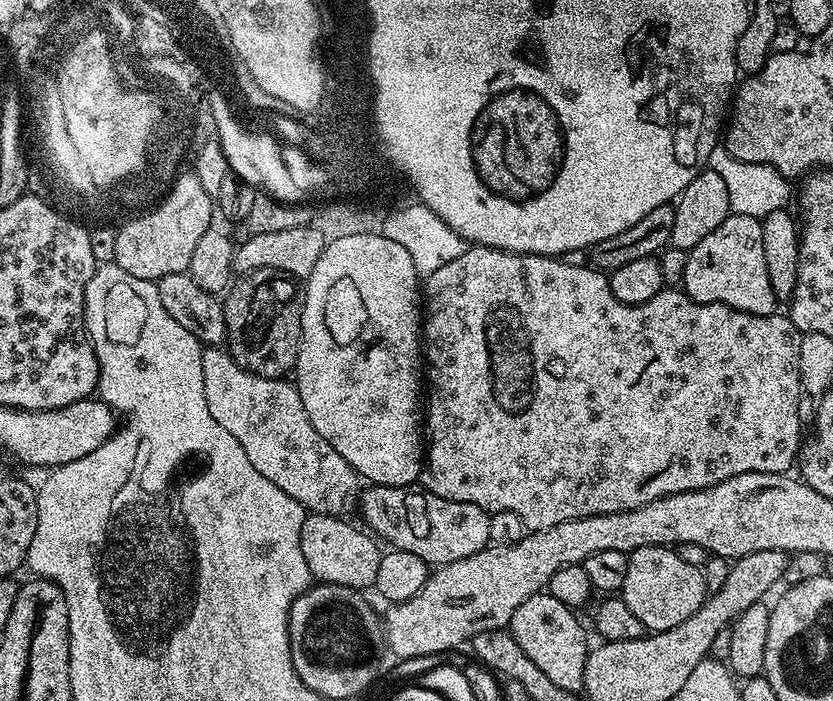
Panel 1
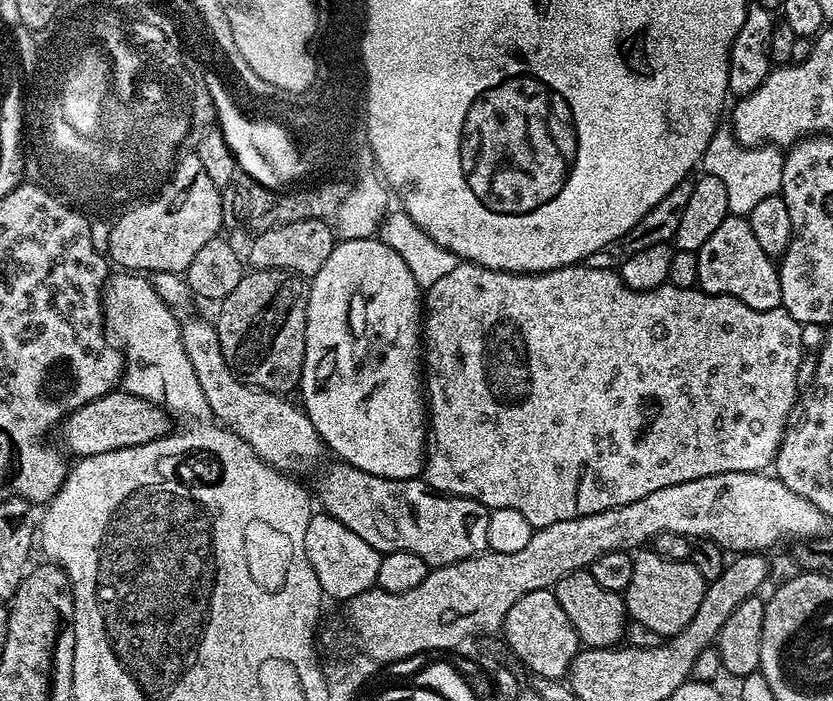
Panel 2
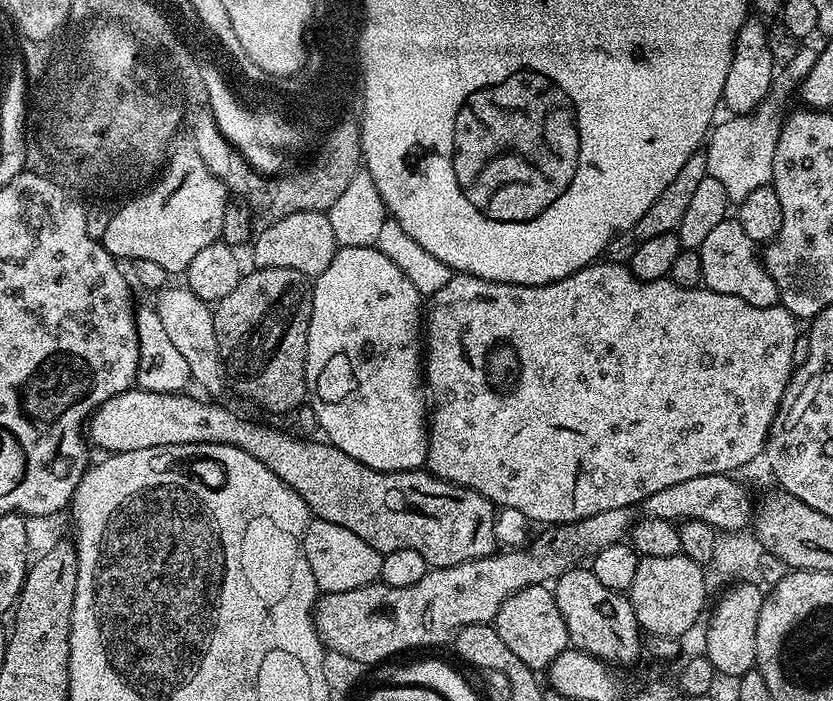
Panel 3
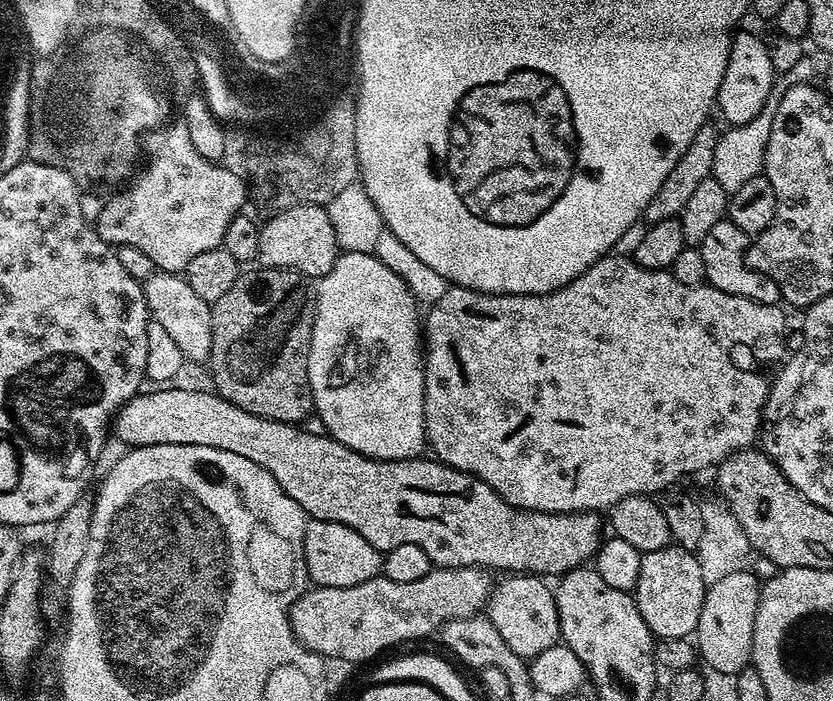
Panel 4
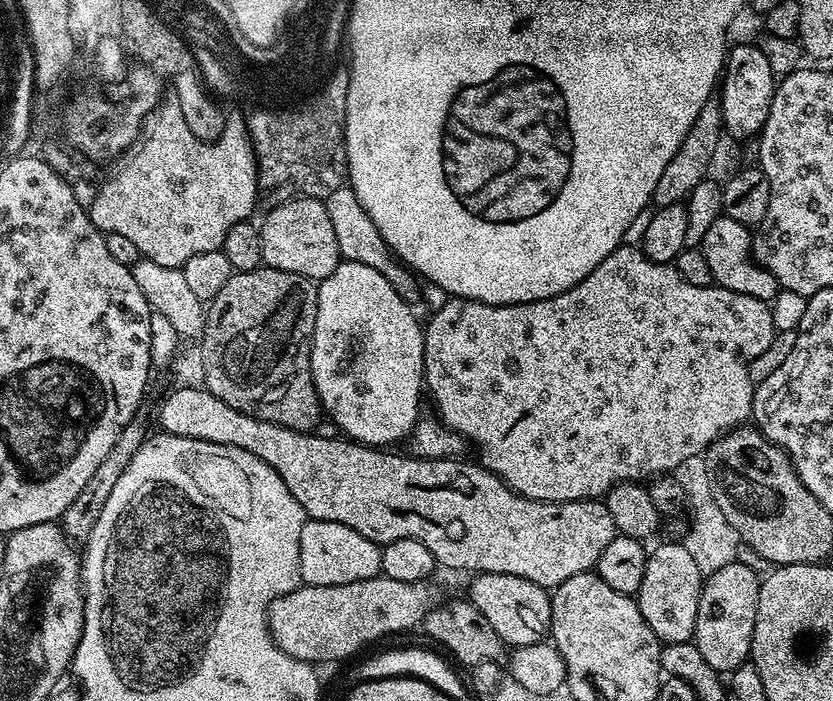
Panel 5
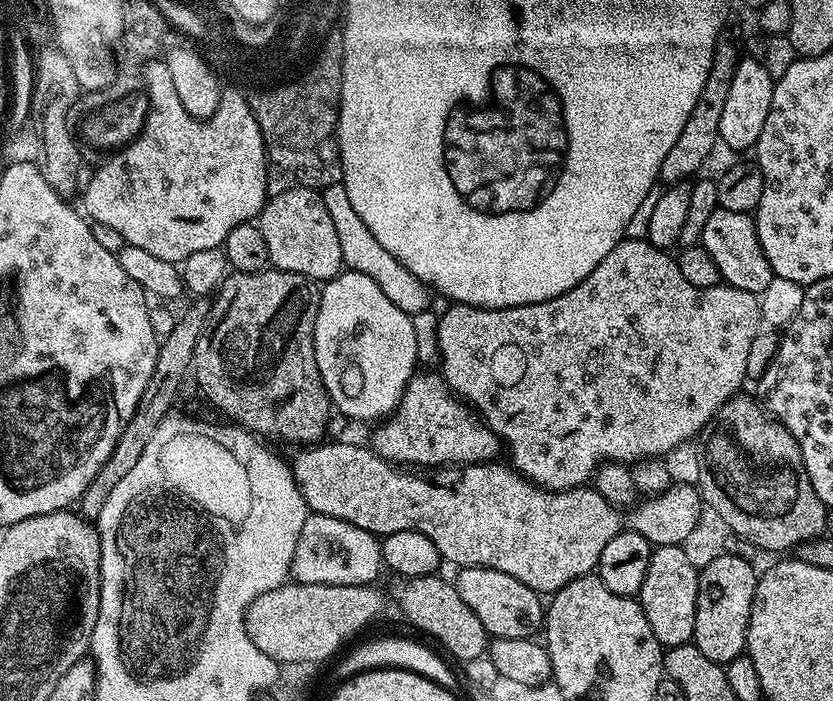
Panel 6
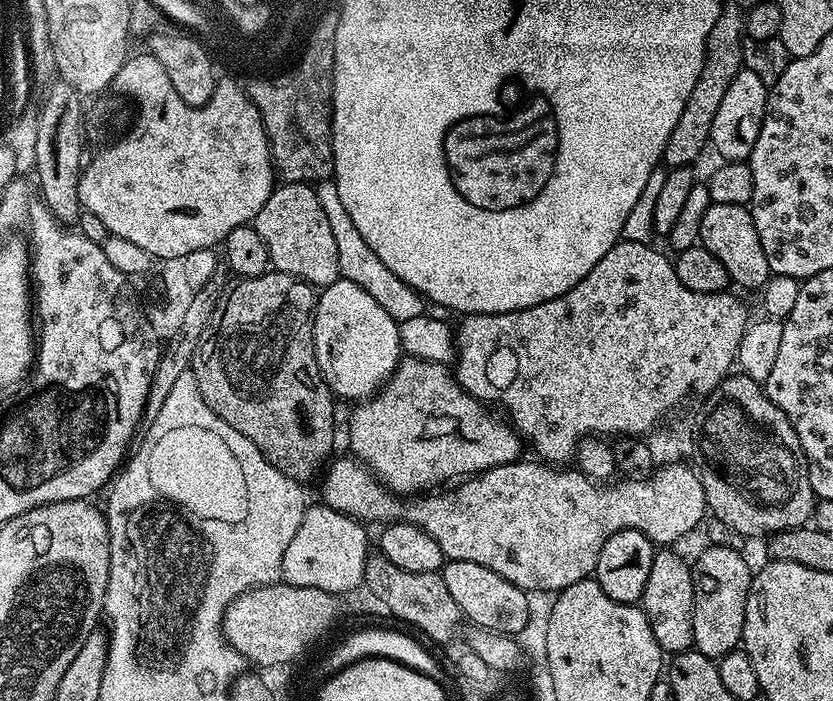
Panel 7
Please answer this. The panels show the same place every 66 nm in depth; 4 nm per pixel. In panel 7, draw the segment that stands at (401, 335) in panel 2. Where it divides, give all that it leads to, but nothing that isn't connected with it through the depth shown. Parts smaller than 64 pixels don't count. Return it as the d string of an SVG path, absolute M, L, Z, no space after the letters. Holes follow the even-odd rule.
M343 278L327 285L316 302L314 342L320 373L337 397L363 402L376 395L402 359L398 321L354 282Z

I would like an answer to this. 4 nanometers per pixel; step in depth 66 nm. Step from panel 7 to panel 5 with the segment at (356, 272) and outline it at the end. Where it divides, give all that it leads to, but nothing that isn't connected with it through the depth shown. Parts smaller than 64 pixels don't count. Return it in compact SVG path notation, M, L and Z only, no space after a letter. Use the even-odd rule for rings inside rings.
M343 186L335 190L334 193L324 198L323 202L326 206L326 214L330 214L334 234L338 238L338 250L341 257L344 260L362 262L362 266L374 266L374 270L378 270L378 274L382 274L382 278L386 278L386 282L390 282L390 286L394 286L394 290L398 290L405 300L415 301L415 296L416 299L418 296L417 277L407 267L397 262L382 238L382 234L378 234L378 226L374 226L370 214L362 210L362 202L358 202L358 194L354 194L352 187Z

